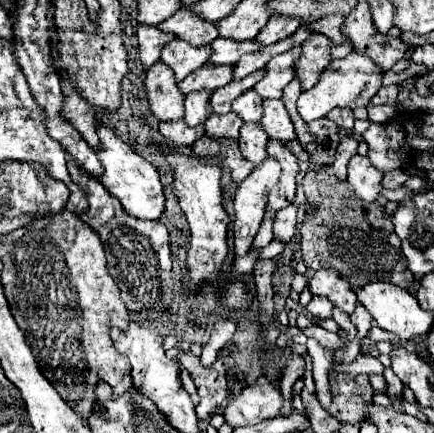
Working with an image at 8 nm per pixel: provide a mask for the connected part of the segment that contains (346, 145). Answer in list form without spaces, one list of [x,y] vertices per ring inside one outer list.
[[[339,129],[341,143],[339,143],[339,147],[337,147],[337,155],[335,155],[335,163],[333,163],[335,175],[337,175],[339,181],[345,181],[345,177],[347,177],[347,163],[349,163],[351,157],[357,153],[357,141],[349,139],[349,137],[347,137],[349,133],[351,133],[349,129]]]

